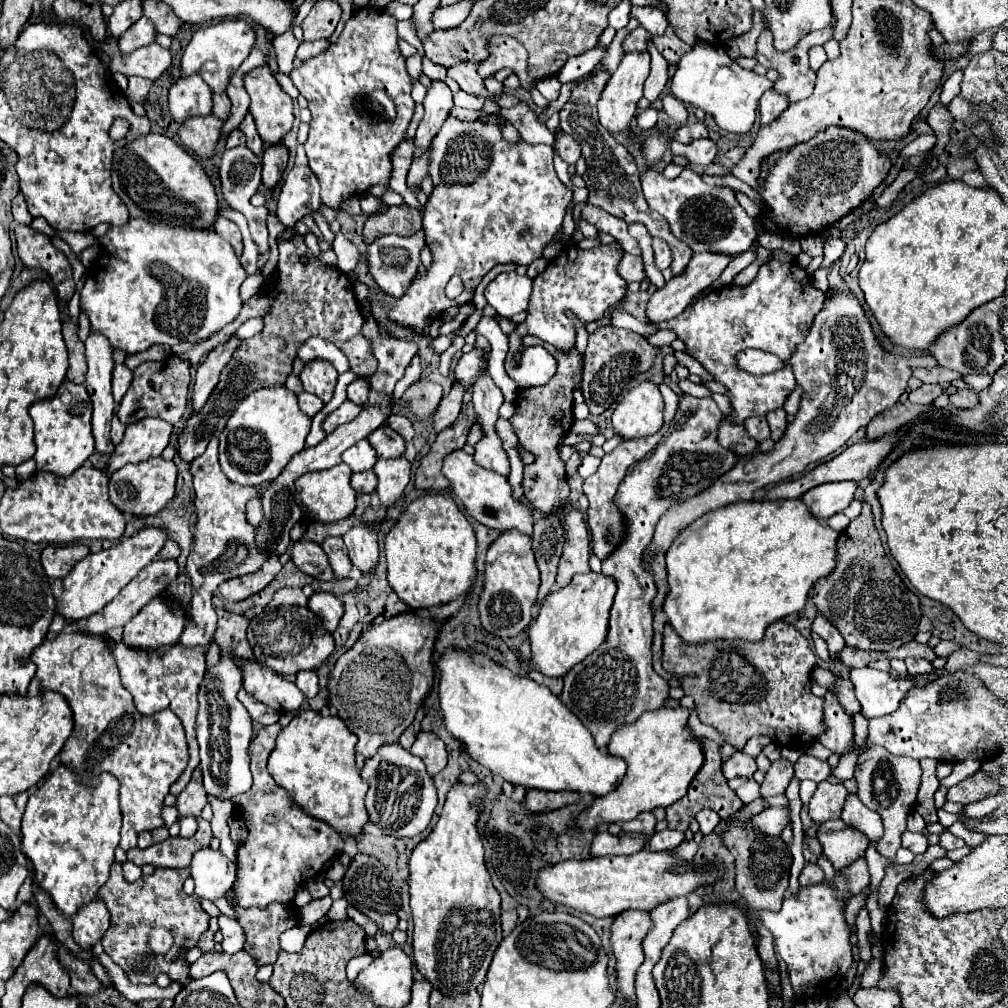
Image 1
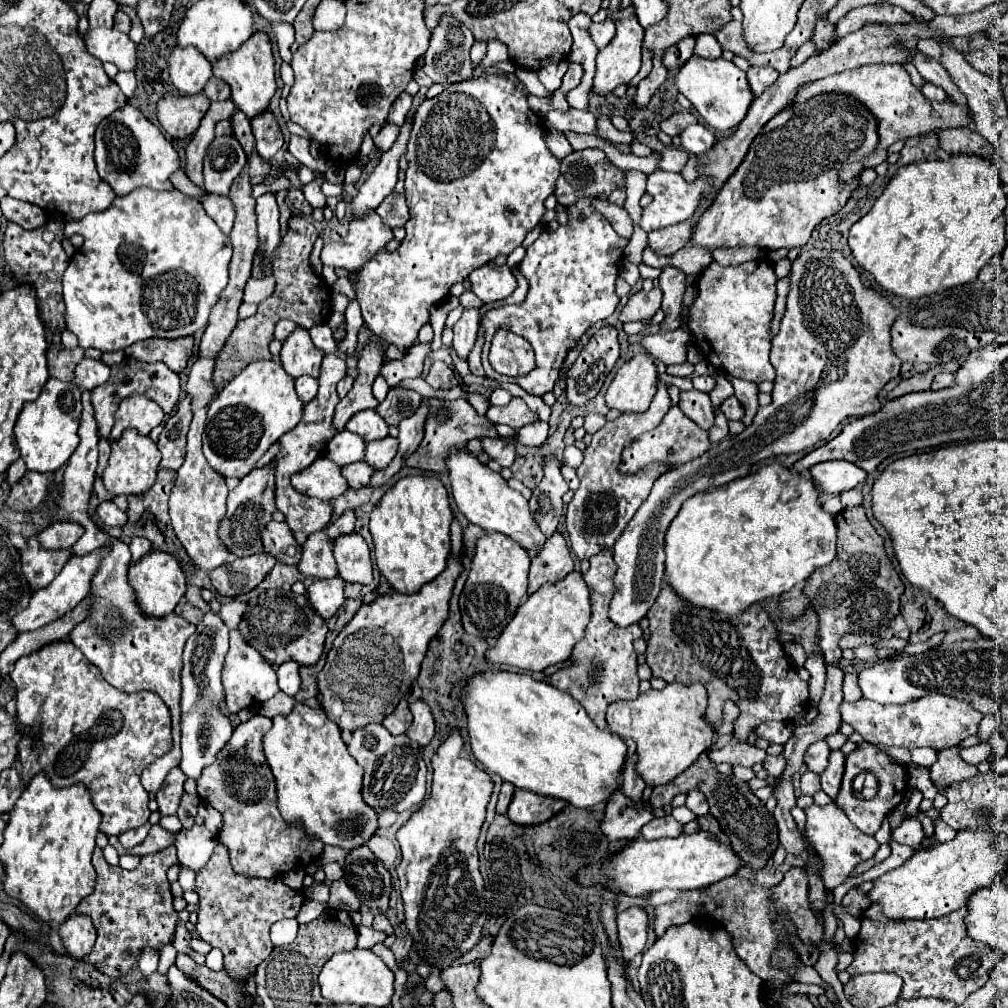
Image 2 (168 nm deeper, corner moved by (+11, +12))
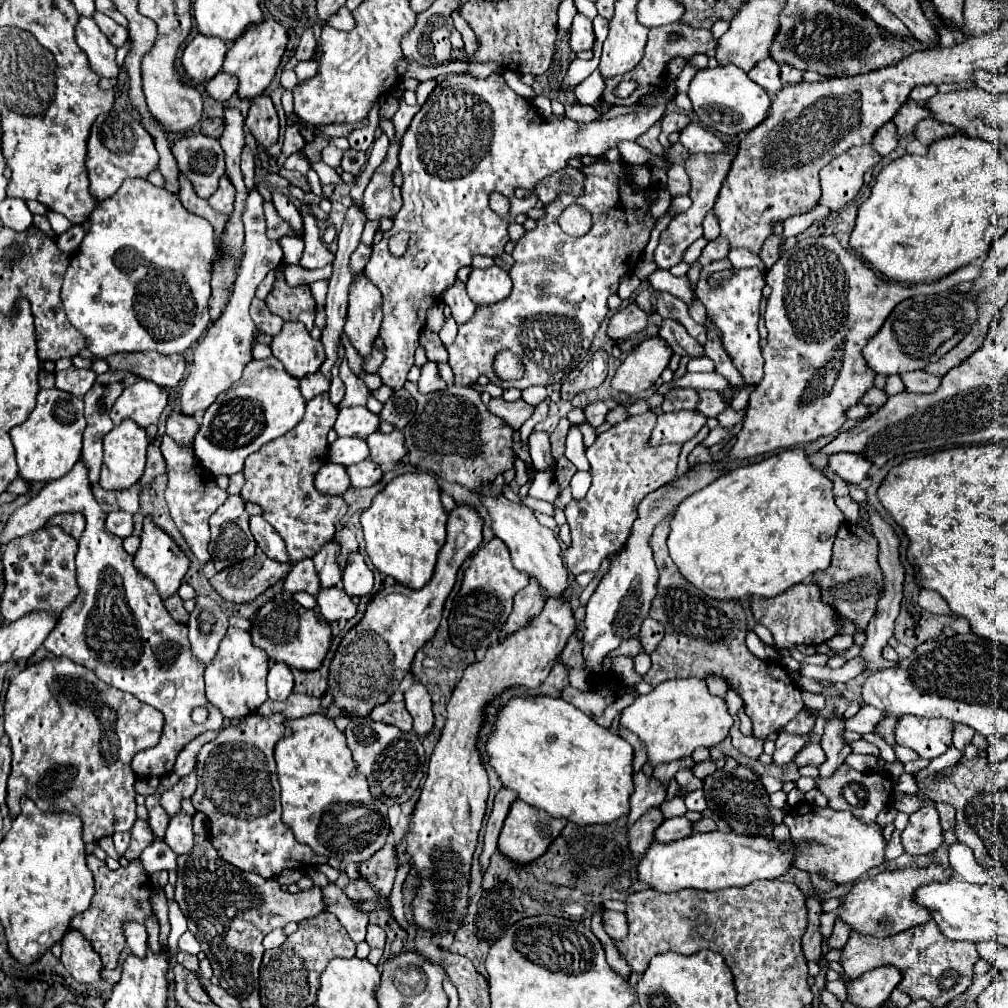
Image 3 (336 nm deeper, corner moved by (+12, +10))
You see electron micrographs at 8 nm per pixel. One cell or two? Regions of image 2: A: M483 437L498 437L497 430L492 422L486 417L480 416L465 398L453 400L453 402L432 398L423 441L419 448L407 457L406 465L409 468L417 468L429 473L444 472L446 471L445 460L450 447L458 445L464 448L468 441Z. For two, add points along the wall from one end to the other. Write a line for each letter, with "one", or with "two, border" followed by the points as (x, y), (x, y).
A: one

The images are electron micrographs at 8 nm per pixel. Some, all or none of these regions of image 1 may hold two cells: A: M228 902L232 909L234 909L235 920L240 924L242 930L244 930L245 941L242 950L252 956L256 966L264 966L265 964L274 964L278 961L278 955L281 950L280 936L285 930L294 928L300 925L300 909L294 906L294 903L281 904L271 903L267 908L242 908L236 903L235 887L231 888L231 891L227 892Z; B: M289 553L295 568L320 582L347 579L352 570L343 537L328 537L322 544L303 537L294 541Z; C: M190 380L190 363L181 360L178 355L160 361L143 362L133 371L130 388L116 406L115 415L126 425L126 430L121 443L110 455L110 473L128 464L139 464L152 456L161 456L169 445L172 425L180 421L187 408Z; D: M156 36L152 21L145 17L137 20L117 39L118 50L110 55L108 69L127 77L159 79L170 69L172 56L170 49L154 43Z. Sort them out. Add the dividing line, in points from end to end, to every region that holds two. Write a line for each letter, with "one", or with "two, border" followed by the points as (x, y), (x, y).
A: one
B: two, border (321, 544), (328, 562), (333, 579)
C: two, border (172, 424), (157, 416), (146, 416), (126, 425)
D: two, border (153, 43), (150, 42), (127, 53), (121, 53), (117, 50)

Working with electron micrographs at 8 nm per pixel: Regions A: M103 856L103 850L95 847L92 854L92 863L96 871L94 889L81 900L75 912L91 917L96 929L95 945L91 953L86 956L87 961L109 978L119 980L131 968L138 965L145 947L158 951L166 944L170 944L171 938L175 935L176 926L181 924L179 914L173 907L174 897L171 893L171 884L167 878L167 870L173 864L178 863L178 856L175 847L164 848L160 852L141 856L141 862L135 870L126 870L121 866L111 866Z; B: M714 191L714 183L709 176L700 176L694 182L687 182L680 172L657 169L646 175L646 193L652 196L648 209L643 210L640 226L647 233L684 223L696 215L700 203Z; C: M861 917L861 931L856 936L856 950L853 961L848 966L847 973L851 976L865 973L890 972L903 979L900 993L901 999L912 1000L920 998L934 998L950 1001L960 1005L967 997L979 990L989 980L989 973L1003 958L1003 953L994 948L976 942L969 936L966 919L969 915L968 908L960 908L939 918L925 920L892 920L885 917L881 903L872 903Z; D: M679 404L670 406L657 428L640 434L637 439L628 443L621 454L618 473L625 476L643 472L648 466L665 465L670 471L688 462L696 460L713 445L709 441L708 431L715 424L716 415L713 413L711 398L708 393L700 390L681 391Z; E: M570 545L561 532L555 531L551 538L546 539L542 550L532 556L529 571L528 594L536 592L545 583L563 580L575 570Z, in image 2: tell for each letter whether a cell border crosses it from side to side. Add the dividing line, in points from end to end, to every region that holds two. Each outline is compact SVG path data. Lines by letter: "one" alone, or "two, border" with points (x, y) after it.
A: one
B: one
C: one
D: two, border (678, 405), (686, 415), (707, 431)
E: one

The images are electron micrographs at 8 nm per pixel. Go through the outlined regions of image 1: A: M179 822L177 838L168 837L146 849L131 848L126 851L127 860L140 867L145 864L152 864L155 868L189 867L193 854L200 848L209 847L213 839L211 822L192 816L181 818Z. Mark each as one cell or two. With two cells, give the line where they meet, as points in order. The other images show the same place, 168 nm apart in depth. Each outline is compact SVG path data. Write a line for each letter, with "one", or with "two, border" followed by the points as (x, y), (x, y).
A: two, border (197, 819), (197, 828), (189, 837), (179, 836)

